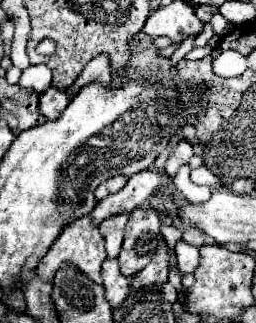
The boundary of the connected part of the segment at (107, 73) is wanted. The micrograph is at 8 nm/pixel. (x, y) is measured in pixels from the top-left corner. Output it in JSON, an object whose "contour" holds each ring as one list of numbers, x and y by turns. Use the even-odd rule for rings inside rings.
{"contour":[[97,55,95,59,91,59,83,73,77,77,77,81,67,89,67,95,73,97,79,93,79,89,83,89,87,83,111,83,113,77,111,77,111,67,109,67,109,57,107,55]]}

